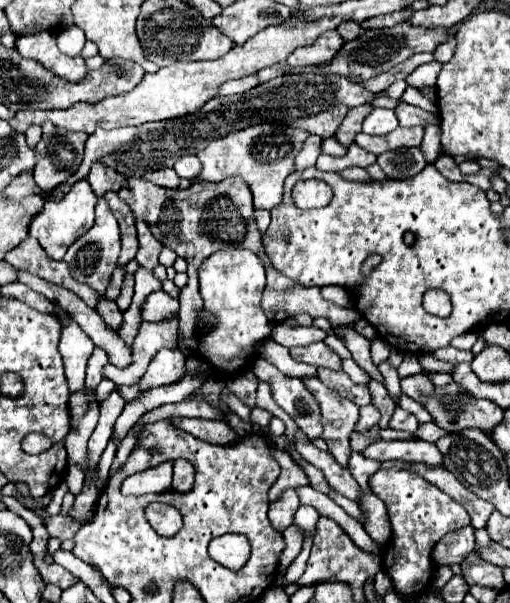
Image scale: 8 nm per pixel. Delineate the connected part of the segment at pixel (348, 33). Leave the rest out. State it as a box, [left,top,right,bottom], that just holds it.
[337,22,365,42]

